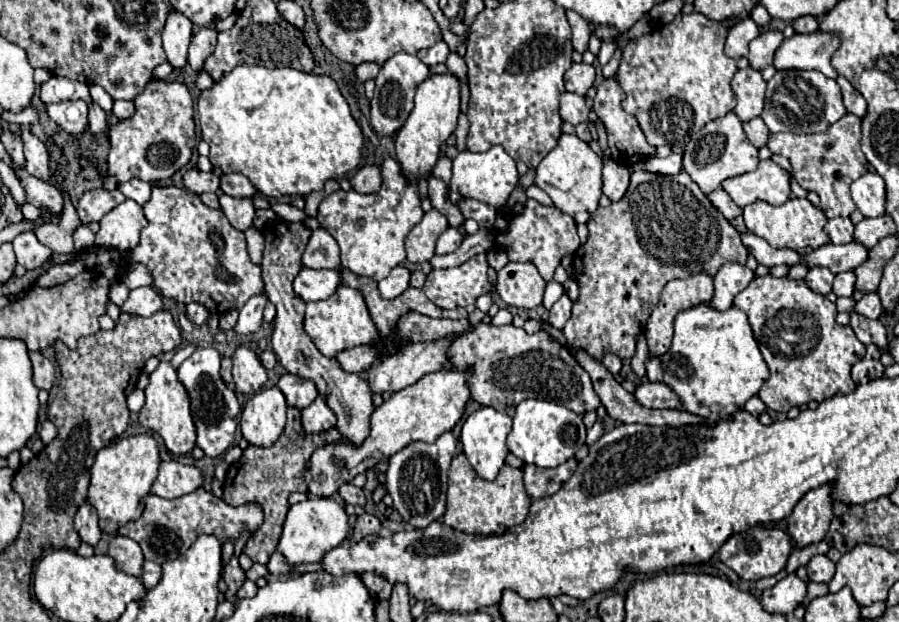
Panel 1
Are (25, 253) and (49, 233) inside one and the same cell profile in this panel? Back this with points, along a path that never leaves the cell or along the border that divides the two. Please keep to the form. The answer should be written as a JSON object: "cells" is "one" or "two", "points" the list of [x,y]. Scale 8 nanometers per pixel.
{"cells":"two","points":[[33,232],[36,234],[36,237],[40,240],[40,243],[42,243],[42,245],[45,245],[46,247],[49,247],[55,254]]}

